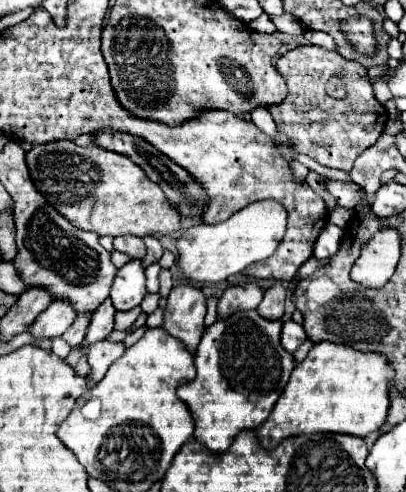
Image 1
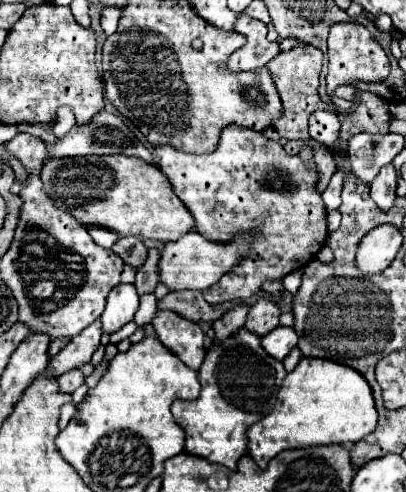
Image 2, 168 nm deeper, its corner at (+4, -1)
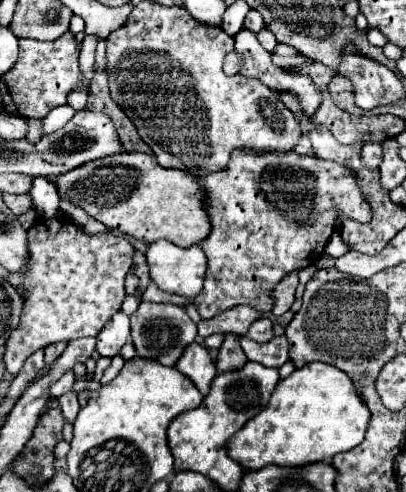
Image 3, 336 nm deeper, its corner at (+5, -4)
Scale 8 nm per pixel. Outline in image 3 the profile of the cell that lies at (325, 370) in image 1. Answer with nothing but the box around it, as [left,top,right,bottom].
[226,363,368,471]

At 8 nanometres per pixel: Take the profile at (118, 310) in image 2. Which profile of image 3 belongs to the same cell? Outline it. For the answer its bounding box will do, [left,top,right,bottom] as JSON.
[96,311,130,357]

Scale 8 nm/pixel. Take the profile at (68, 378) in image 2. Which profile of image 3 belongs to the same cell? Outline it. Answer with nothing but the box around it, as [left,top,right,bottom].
[58,391,80,423]

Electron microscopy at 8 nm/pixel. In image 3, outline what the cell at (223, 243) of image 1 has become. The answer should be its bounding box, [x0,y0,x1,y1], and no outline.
[146,239,206,297]

